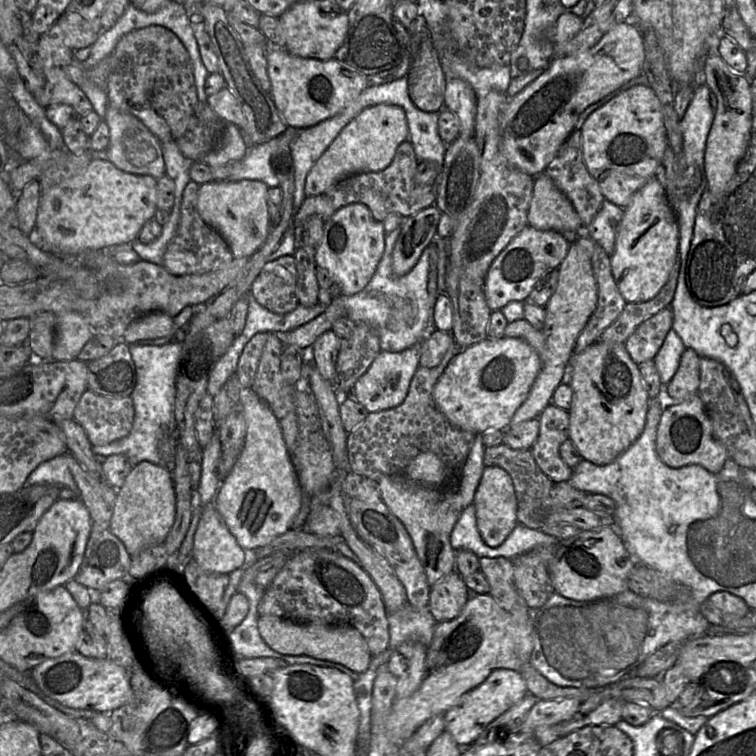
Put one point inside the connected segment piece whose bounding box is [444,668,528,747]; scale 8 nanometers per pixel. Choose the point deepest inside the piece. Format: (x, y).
(476, 709)

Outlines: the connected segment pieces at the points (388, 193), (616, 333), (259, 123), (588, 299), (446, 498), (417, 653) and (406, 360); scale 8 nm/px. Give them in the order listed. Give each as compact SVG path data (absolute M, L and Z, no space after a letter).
M407 140L403 141L397 147L391 163L385 169L348 176L323 193L305 198L295 216L293 229L301 227L313 215L317 215L325 221L338 209L352 203L367 206L372 217L379 222L383 222L390 214L398 214L405 219L434 205L437 198L437 178L436 183L432 185L417 185L414 176L418 163L411 143Z
M678 251L669 279L658 295L647 302L626 304L617 319L598 337L596 342L625 343L644 321L669 307L675 294L679 272L680 255Z
M211 2L200 3L196 8L204 18L205 26L218 57L219 73L222 74L227 87L240 102L243 109L246 124L241 132L246 143L249 146L255 146L276 138L282 134L288 126L278 112L271 94L262 88L258 78L253 72L245 52L244 44L230 24L226 11L221 6Z
M571 243L568 253L558 268L556 289L544 306L544 327L537 330L524 319L508 323L505 327L504 337L524 340L537 352L541 361L540 371L529 394L514 413L508 427L537 418L551 403L553 393L559 384L567 383L567 365L573 354L576 339L587 324L596 305L597 285L590 255L580 244Z
M475 435L466 462L453 485L446 483L444 464L432 452L418 454L403 476L385 476L377 480L381 500L408 531L430 586L456 570L456 552L451 546L450 536L462 511L473 502L485 469L485 446L481 435Z
M410 641L401 644L391 654L387 665L396 679L396 698L413 694L425 676L428 646Z
M417 344L400 352L381 350L353 385L352 397L369 412L387 410L400 405L407 396L412 377L419 366L419 346L420 344Z

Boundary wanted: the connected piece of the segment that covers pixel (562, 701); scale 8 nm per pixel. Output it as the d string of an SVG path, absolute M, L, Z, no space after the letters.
M575 698L538 699L528 712L519 733L533 732L540 726L550 726L570 719L580 706Z

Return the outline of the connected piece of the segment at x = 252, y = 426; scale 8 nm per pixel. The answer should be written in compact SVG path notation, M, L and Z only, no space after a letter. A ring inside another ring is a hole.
M245 388L239 397L239 407L246 420L244 444L232 470L222 480L213 503L240 546L244 550L256 550L291 529L291 523L303 504L304 492L292 454L287 450L278 420L269 406L251 388Z

